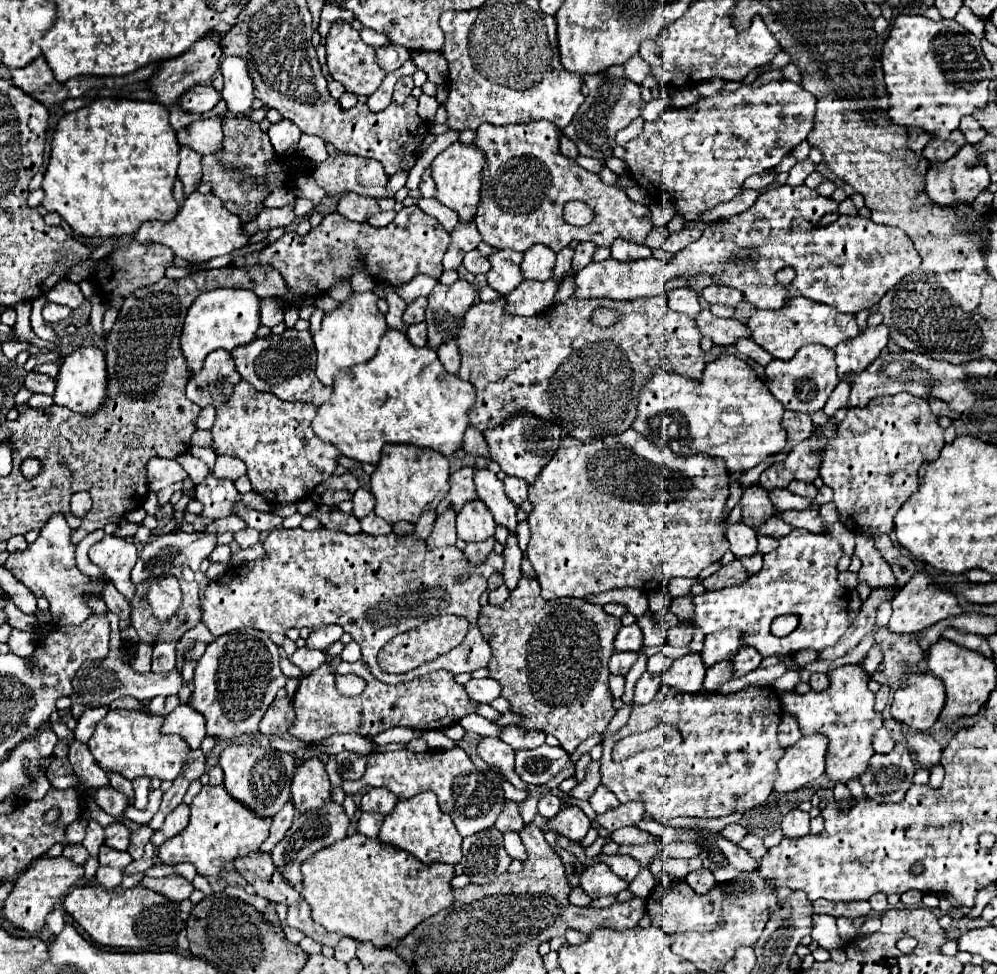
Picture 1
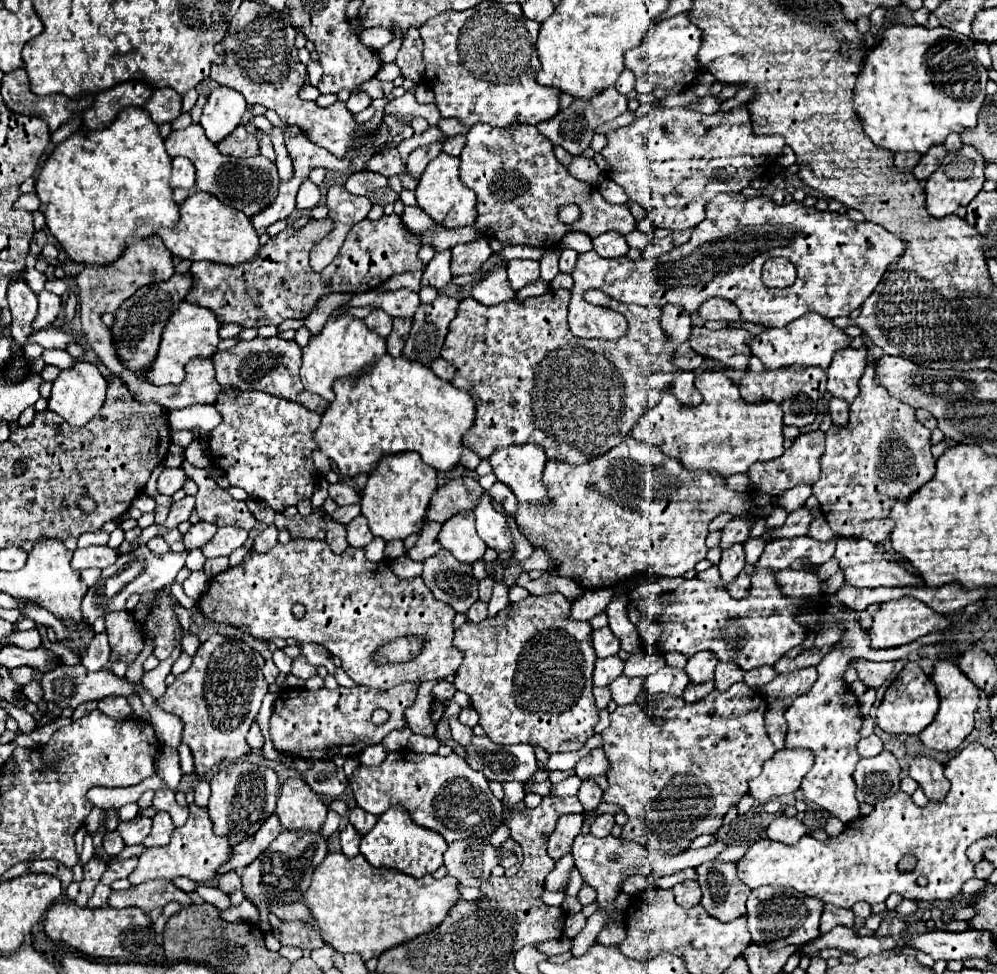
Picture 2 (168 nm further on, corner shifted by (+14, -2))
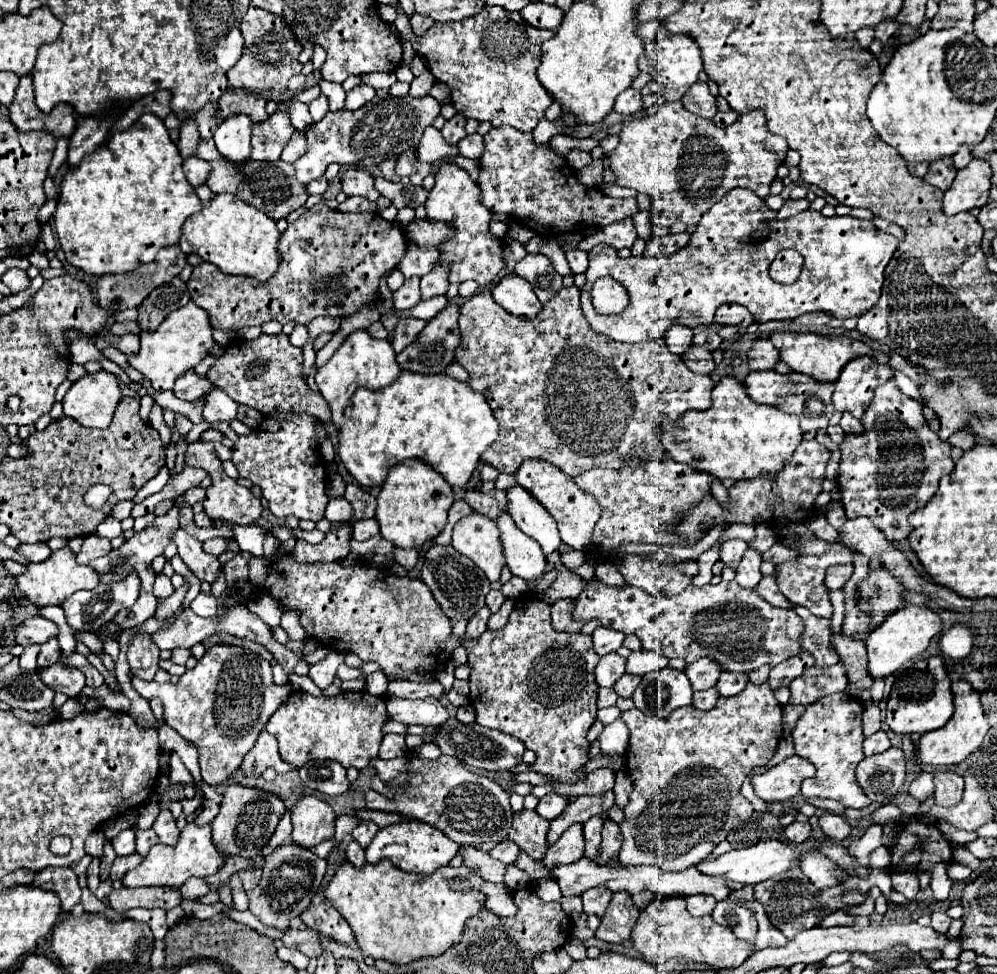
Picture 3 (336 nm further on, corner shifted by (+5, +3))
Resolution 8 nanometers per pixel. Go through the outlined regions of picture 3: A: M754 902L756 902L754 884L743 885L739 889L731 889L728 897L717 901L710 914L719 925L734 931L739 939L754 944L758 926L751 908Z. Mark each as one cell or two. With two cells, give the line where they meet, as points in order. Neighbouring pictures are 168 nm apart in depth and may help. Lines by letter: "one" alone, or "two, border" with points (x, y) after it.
A: one

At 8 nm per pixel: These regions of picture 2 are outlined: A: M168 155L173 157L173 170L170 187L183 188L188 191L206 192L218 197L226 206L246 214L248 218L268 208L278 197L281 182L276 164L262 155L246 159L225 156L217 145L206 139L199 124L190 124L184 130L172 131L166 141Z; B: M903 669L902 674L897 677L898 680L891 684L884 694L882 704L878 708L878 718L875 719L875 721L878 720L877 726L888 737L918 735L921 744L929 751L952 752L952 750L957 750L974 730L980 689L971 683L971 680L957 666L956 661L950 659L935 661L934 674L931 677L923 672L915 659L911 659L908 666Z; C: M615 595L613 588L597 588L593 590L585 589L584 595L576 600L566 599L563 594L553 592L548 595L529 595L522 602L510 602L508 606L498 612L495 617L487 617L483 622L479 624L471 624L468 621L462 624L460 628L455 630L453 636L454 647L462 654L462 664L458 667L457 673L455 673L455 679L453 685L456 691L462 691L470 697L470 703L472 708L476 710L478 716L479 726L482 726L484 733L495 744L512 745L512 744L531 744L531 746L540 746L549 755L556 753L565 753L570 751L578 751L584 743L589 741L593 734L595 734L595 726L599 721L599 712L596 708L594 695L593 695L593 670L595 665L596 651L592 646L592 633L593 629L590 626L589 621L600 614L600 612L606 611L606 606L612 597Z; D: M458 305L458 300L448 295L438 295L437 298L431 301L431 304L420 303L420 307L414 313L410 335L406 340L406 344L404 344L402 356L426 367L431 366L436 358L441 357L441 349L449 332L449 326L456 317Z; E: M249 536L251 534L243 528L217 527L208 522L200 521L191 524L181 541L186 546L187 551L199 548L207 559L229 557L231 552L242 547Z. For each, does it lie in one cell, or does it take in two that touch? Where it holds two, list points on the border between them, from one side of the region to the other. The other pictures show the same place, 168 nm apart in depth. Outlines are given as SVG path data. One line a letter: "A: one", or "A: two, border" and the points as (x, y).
A: two, border (173, 157), (183, 156), (194, 166), (195, 182), (192, 187), (193, 189)
B: two, border (931, 677), (930, 679), (937, 692), (938, 709), (932, 721), (919, 735)
C: two, border (571, 601), (567, 614), (568, 617), (570, 619), (588, 621)
D: one
E: two, border (217, 527), (211, 538), (199, 548)

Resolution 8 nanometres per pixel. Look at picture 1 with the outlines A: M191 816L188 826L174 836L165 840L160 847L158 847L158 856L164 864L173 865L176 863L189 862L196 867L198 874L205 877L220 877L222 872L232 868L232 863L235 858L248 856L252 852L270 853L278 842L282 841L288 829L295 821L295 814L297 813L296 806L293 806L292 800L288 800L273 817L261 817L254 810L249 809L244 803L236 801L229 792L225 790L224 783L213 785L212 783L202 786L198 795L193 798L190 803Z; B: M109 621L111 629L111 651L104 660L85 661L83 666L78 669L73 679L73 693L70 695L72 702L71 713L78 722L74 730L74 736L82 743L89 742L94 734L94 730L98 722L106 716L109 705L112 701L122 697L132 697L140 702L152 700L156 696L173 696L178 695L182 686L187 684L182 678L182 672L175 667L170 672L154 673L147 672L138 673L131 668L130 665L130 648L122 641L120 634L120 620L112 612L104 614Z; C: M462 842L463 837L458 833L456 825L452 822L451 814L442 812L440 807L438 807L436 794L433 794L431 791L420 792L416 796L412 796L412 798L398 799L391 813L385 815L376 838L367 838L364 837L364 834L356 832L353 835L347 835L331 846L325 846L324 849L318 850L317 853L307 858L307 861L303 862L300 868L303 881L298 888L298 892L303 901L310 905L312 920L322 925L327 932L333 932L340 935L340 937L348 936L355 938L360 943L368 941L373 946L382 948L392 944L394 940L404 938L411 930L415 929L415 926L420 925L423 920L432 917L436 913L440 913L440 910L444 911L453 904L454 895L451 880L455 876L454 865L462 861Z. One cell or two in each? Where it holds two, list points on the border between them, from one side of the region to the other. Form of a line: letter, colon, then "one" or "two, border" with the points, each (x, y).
A: two, border (273, 817), (268, 834), (259, 847), (260, 850)
B: two, border (108, 707), (97, 706), (87, 708), (79, 716), (78, 720)
C: two, border (376, 837), (385, 843), (390, 843), (411, 853), (426, 863), (441, 861), (453, 865)

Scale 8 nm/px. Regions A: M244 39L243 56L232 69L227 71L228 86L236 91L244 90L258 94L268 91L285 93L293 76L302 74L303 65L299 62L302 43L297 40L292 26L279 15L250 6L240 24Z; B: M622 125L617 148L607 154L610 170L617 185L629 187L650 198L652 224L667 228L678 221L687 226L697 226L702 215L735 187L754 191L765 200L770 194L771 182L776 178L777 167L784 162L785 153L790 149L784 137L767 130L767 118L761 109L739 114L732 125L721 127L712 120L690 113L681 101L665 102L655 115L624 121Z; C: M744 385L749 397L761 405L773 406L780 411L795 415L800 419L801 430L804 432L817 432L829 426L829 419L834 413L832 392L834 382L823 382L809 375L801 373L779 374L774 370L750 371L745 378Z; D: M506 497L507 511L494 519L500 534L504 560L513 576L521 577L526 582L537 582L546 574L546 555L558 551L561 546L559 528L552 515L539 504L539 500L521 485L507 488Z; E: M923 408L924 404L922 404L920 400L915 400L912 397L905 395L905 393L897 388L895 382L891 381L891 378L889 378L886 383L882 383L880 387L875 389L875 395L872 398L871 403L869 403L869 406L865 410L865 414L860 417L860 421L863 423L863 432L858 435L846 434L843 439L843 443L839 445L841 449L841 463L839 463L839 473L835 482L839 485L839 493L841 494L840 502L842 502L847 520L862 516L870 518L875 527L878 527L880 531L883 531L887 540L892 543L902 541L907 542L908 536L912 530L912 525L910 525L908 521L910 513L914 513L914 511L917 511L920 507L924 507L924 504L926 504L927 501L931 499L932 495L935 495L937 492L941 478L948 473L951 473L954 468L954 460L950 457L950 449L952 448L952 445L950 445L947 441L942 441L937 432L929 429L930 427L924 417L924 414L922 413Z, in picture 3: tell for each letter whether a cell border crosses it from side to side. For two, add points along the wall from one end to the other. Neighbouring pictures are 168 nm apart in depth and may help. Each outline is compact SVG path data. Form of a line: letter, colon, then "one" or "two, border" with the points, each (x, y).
A: one
B: one
C: one
D: two, border (505, 512), (525, 533), (546, 554)
E: one

